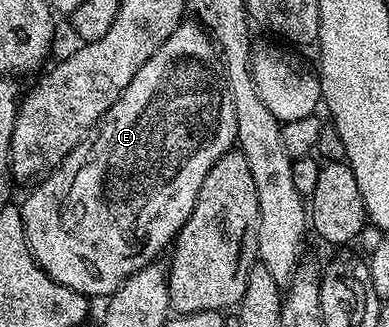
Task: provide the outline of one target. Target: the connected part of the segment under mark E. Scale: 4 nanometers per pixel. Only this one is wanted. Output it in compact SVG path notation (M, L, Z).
M191 19L184 20L182 25L175 28L173 35L169 35L169 39L165 39L165 43L161 43L161 47L157 47L157 51L153 51L149 59L145 59L145 67L141 67L141 71L133 75L129 87L121 91L113 107L109 107L109 111L87 133L87 137L81 139L81 143L77 143L77 147L69 151L66 159L53 172L42 178L30 190L32 193L21 201L25 239L29 243L35 262L54 281L83 294L88 299L110 297L125 283L129 275L133 275L141 267L152 264L158 258L155 256L174 242L197 203L197 191L201 191L201 183L205 183L205 175L209 175L209 169L213 167L213 163L217 163L217 159L221 159L221 155L232 152L236 148L238 139L237 115L233 109L233 99L227 90L227 79L223 76L223 67L215 42L211 40L202 25Z

